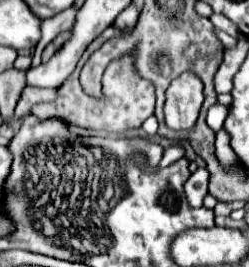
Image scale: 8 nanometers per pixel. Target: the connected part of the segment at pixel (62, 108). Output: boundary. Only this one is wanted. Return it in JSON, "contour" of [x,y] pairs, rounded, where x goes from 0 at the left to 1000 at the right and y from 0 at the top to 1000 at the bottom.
{"contour":[[[494,213],[462,221],[422,281],[414,281],[414,371],[365,371],[357,356],[333,348],[317,318],[317,266],[333,251],[333,228],[309,236],[301,266],[269,288],[269,303],[229,333],[237,356],[213,386],[157,386],[133,401],[133,431],[157,446],[245,446],[269,468],[333,476],[333,483],[406,483],[406,491],[454,491],[454,498],[494,498],[518,483],[566,476],[566,461],[614,431],[622,408],[622,348],[606,311],[542,281],[534,221]]]}

